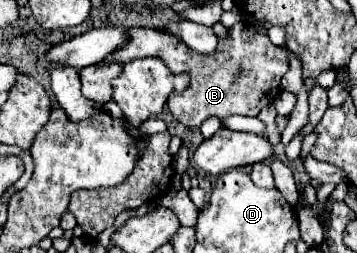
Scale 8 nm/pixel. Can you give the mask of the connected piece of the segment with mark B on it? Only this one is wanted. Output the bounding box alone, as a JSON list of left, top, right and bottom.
[112,22,288,128]

